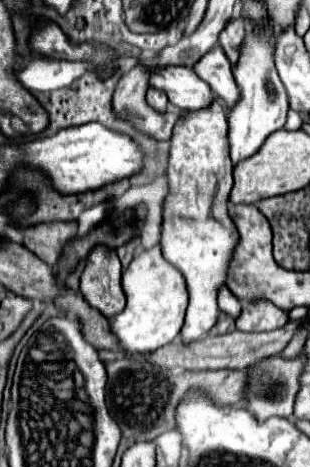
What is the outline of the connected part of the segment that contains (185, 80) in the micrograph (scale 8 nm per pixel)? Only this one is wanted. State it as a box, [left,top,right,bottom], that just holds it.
[149,66,213,110]

